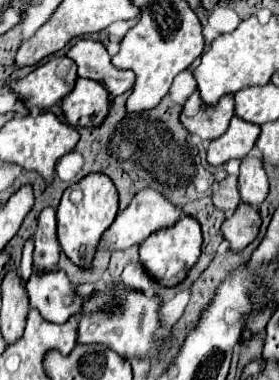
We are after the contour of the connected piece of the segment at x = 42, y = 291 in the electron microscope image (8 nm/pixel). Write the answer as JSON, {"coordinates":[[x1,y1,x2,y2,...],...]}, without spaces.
{"coordinates":[[65,271,45,273,45,277,31,275,27,283,29,305,51,323,65,323,71,315,81,313,81,307,69,307,63,303,65,293,71,293,71,283]]}

